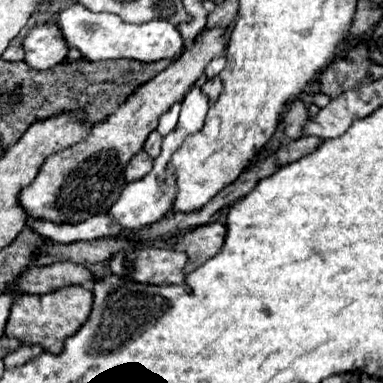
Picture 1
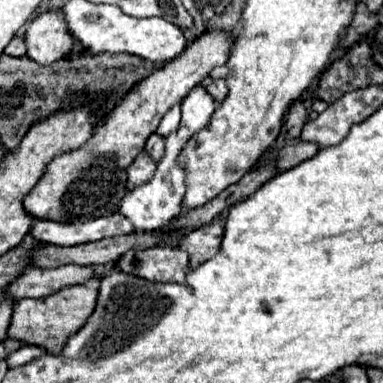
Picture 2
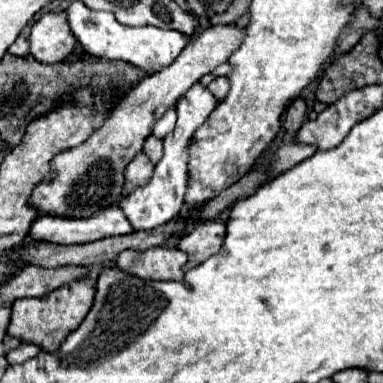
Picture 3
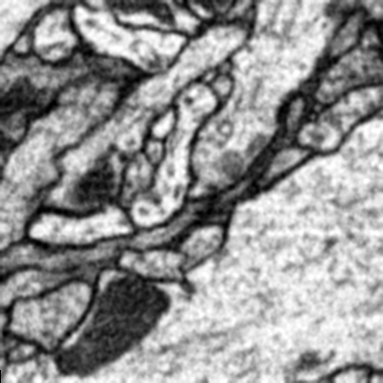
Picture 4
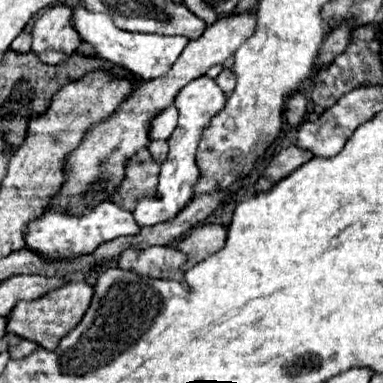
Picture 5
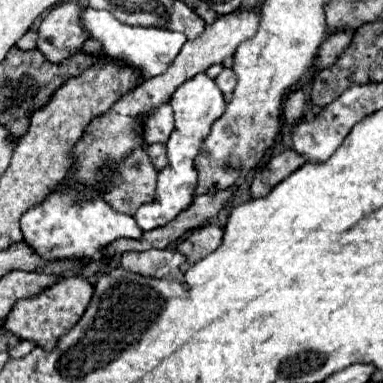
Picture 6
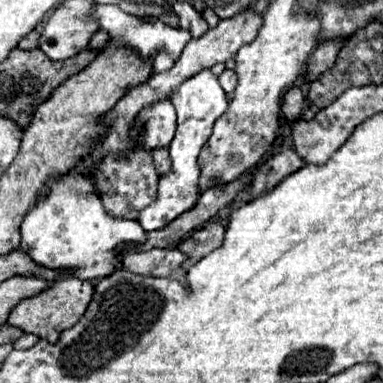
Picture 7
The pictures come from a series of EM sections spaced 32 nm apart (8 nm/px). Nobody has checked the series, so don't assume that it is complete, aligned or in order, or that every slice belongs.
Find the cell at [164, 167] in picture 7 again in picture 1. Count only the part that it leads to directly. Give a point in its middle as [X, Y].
[153, 144]

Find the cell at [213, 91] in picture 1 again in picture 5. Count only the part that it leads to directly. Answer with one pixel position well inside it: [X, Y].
[227, 80]

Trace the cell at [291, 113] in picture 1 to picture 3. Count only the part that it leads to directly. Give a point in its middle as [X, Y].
[296, 115]

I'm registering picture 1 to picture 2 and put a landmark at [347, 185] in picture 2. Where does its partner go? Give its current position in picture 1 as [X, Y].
[347, 179]

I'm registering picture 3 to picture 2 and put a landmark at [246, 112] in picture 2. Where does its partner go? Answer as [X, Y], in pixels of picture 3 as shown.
[245, 110]

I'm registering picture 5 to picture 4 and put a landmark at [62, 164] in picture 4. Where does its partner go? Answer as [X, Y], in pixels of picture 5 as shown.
[62, 170]

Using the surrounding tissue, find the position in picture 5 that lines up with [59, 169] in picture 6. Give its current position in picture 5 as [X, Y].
[59, 175]

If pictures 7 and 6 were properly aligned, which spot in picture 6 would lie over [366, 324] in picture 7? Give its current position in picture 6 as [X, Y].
[362, 325]

